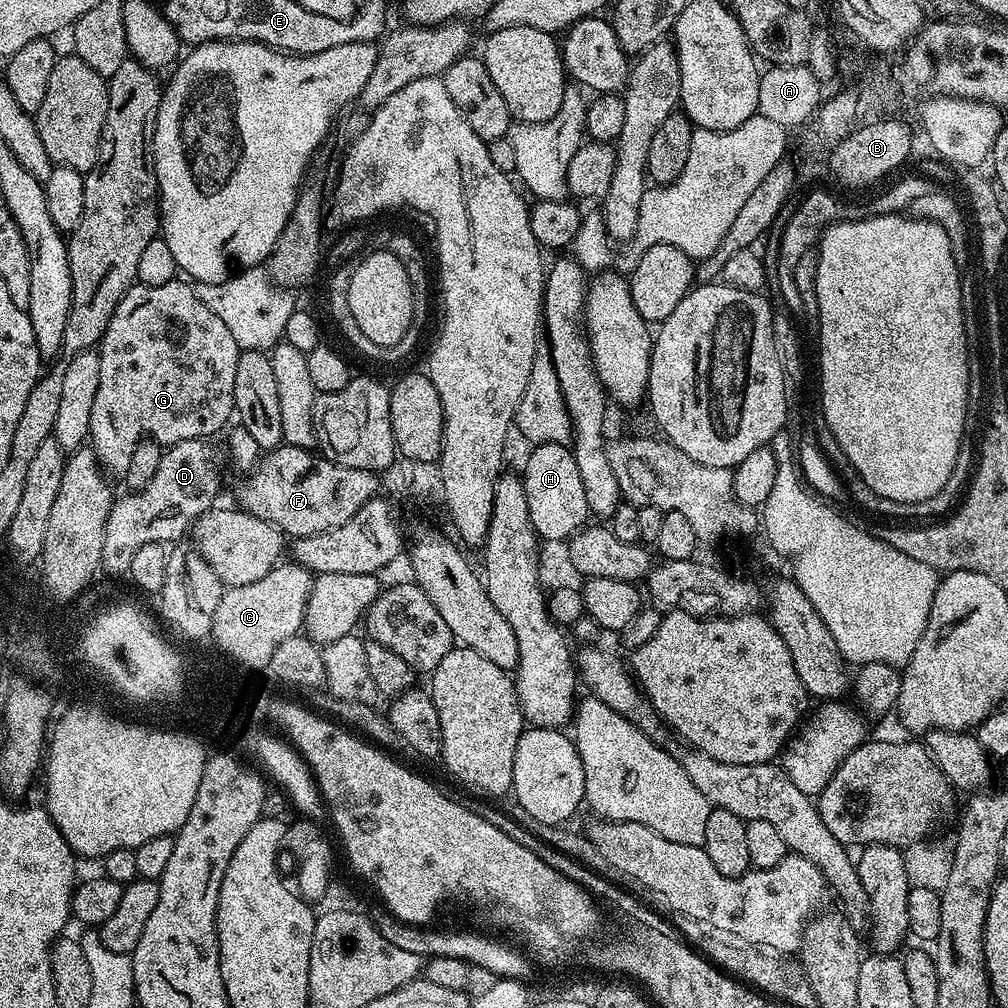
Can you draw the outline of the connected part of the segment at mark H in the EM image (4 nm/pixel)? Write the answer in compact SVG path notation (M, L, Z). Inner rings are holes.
M538 444L531 451L524 464L522 479L533 533L541 541L567 541L590 520L586 489L582 486L582 474L578 474L578 462L568 444Z

